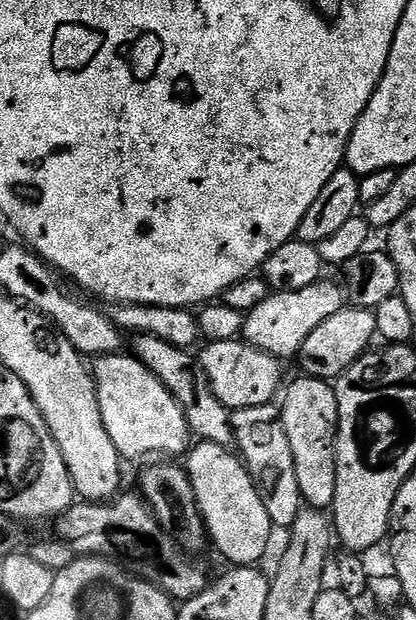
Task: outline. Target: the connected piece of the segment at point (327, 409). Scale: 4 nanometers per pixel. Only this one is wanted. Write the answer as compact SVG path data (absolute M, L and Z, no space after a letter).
M302 375L283 392L285 401L280 401L283 430L287 430L287 442L291 442L291 454L295 458L295 474L299 478L302 501L318 510L332 509L335 498L335 448L337 446L337 389L328 380L315 380Z

